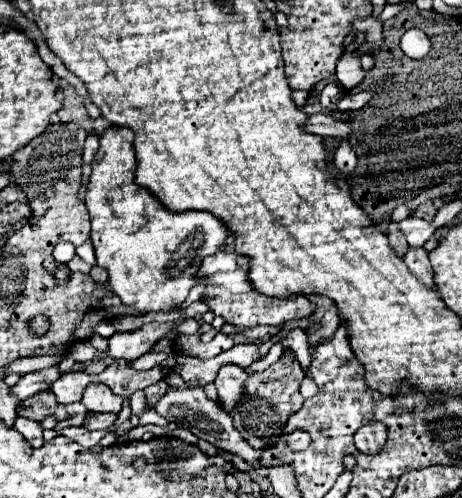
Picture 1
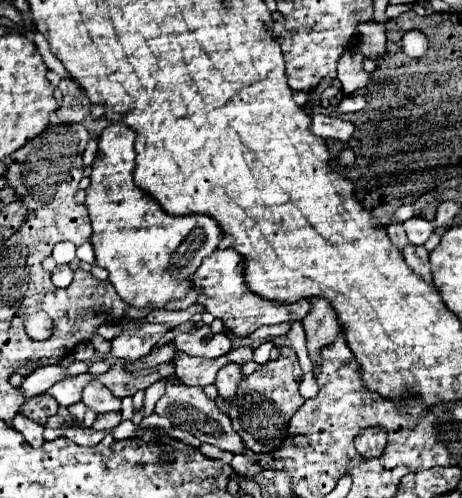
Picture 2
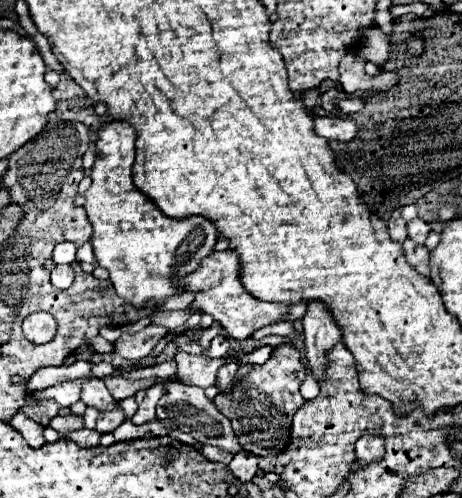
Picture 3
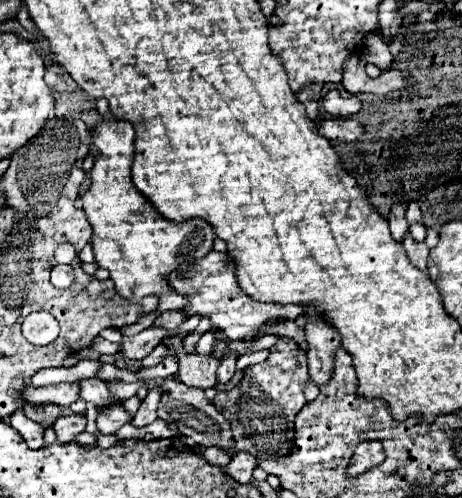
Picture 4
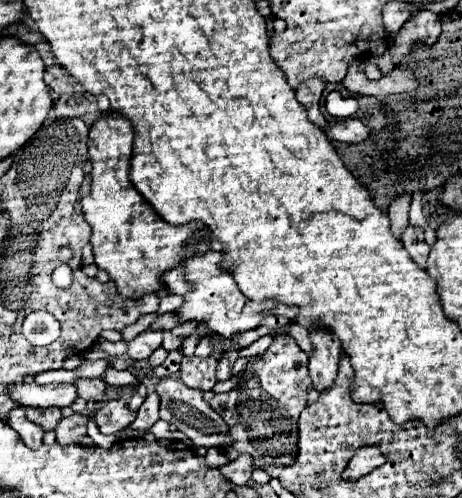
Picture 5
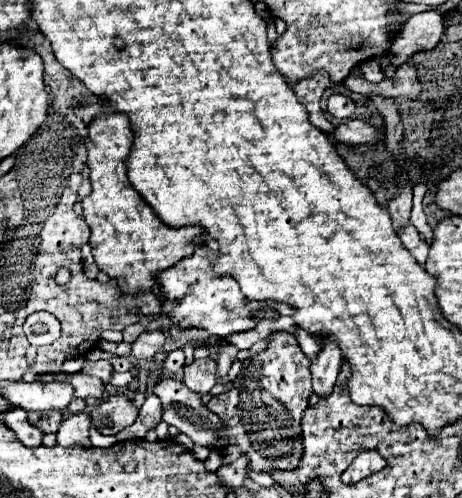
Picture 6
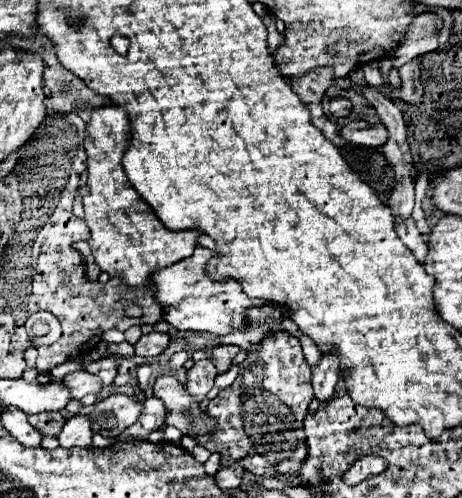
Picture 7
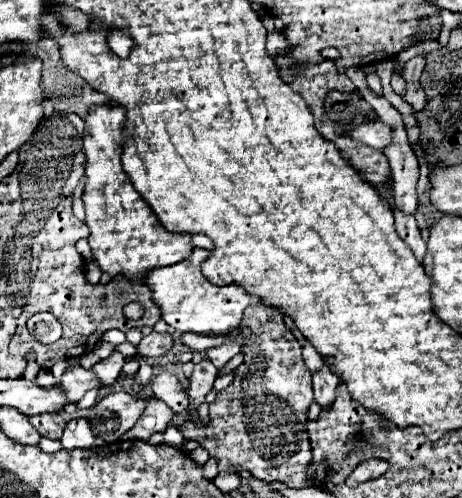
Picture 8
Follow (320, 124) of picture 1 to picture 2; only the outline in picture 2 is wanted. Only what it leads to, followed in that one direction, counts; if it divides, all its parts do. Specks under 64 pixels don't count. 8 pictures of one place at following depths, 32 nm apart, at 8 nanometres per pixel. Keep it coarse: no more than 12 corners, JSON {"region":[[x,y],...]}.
{"region":[[312,114],[310,132],[348,142],[354,124]]}

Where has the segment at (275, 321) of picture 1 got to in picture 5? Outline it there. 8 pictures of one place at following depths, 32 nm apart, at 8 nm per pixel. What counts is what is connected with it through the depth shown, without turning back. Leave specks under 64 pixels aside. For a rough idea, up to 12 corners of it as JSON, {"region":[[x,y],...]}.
{"region":[[208,250],[164,276],[180,320],[240,336],[298,308],[252,302]]}

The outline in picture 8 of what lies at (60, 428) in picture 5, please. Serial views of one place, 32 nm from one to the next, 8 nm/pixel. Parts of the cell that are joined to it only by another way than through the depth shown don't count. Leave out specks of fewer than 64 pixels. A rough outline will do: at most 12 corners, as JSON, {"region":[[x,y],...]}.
{"region":[[86,418],[66,424],[62,448],[92,448],[94,434]]}

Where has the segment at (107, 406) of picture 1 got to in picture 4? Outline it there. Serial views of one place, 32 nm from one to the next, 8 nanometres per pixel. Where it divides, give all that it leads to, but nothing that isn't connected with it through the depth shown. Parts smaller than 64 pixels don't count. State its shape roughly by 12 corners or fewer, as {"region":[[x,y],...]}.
{"region":[[100,378],[80,380],[80,398],[98,410],[112,404]]}

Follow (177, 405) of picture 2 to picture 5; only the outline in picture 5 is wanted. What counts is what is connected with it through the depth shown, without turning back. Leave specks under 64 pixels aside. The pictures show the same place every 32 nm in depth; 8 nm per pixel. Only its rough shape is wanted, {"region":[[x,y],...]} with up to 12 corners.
{"region":[[174,378],[156,386],[160,418],[194,446],[226,448],[228,424],[204,392]]}

